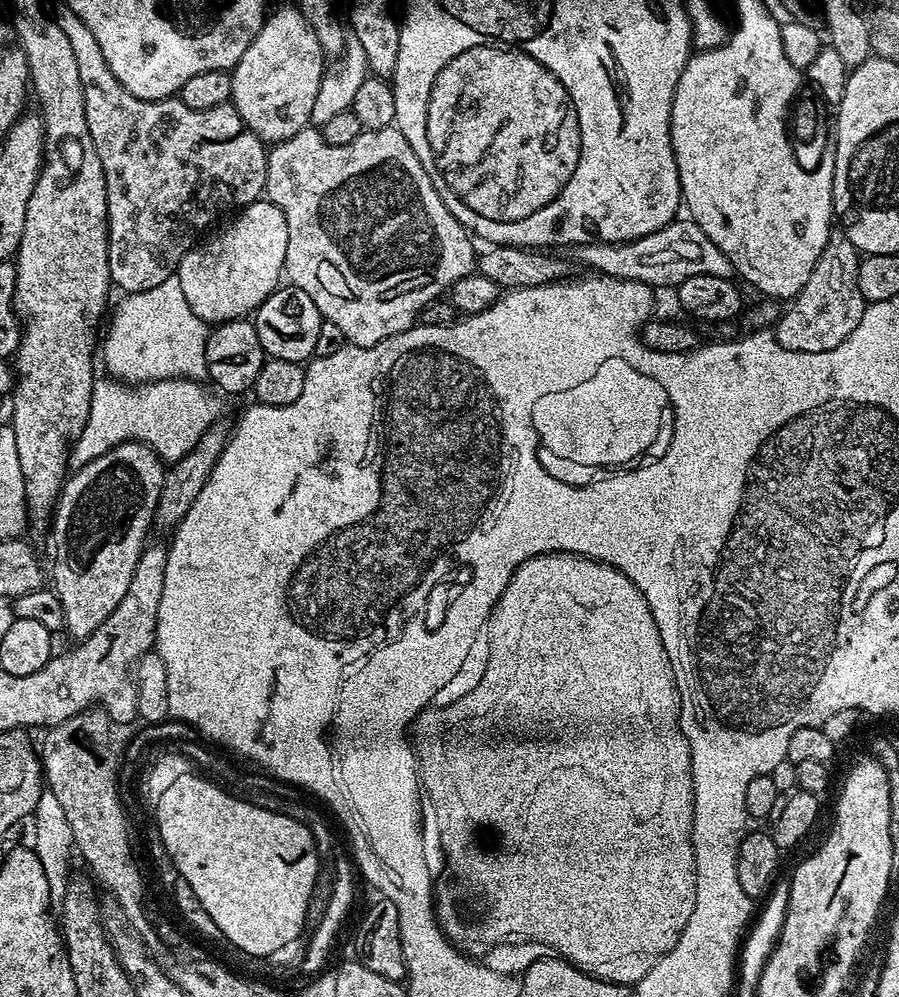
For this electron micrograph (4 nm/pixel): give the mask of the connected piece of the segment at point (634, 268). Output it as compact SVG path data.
M677 218L654 234L626 243L606 243L591 240L586 244L573 245L571 257L579 263L588 264L599 275L614 277L616 280L638 281L650 285L654 290L675 289L688 278L709 274L718 278L733 279L733 263L722 250L703 233L702 228L691 218Z

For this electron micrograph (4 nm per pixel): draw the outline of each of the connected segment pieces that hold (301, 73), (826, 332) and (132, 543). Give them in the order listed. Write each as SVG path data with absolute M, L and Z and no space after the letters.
M299 7L280 8L265 19L260 27L259 43L268 48L280 48L293 36L292 48L296 52L256 52L242 54L232 74L231 103L238 110L242 122L259 140L269 145L298 134L309 127L314 97L326 71L326 57L320 51L318 38Z
M833 230L828 235L818 262L814 262L814 270L810 270L806 286L787 301L774 324L774 335L779 344L786 346L786 350L802 354L822 354L826 350L834 350L834 346L842 346L842 342L854 334L854 326L862 322L866 307L862 290L858 290L861 259L861 253L857 252L854 242L846 238L843 230Z
M126 440L106 454L79 465L65 479L50 520L52 548L56 551L52 572L50 568L50 584L62 602L63 631L69 632L73 641L79 642L94 634L94 630L98 630L98 626L102 626L102 622L114 614L114 606L118 606L118 602L122 602L122 597L126 595L130 578L134 578L134 566L138 566L138 558L144 553L149 539L148 527L153 527L156 518L165 471L165 461L149 444Z

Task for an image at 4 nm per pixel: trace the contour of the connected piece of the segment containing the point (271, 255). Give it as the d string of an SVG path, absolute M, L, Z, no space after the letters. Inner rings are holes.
M261 198L239 209L235 216L236 221L225 232L220 232L217 236L209 235L203 242L193 246L182 258L178 269L182 294L186 294L190 310L194 310L194 314L198 314L198 318L202 318L209 326L224 324L228 320L245 319L249 314L255 313L261 302L282 284L288 237L282 210L278 210L278 206L274 206L271 200Z

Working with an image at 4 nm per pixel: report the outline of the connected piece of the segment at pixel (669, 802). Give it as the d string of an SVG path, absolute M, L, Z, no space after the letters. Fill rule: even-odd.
M542 552L538 556L531 556L526 562L522 562L522 566L518 566L514 570L510 582L506 582L506 590L502 590L502 594L492 611L492 616L488 619L489 629L486 641L488 661L484 664L484 673L481 674L480 681L469 692L463 693L461 691L454 702L441 708L424 709L410 728L410 748L414 753L418 784L427 803L428 800L432 803L432 812L436 815L436 828L440 831L439 847L442 852L452 852L450 863L455 864L460 875L466 876L472 880L472 883L484 887L485 891L488 891L488 895L493 897L493 900L490 901L488 921L484 920L484 923L481 923L479 928L474 929L473 932L480 936L503 937L508 935L526 942L534 940L542 943L539 945L552 952L567 954L571 960L584 960L584 968L592 968L592 964L596 964L596 968L600 968L600 964L604 964L604 968L628 968L628 964L632 964L632 968L640 968L640 972L636 972L636 976L640 980L648 973L644 969L644 952L652 952L652 956L661 959L666 954L670 954L670 950L674 950L676 936L681 936L680 928L684 929L684 920L688 920L688 912L692 912L692 892L698 892L696 859L692 849L692 827L694 826L692 755L687 742L680 739L679 732L676 732L677 696L672 689L672 674L668 670L663 653L660 651L660 641L657 640L656 629L652 624L653 617L654 614L650 614L650 606L646 602L646 598L642 598L638 586L634 586L634 582L630 582L630 578L626 578L626 574L622 574L617 568L601 564L599 560L589 560L583 556L578 556L574 552ZM576 928L584 928L584 936L580 936L580 932L576 932Z

